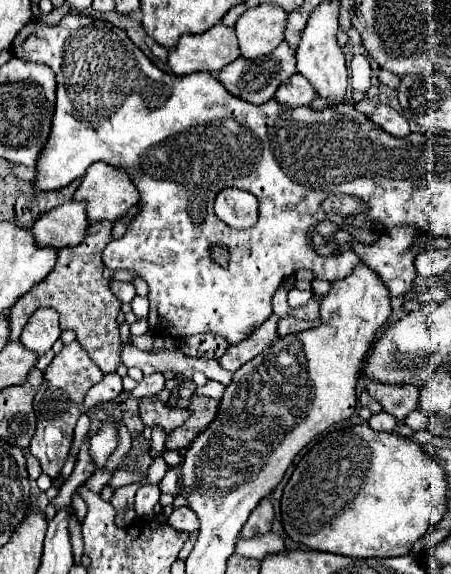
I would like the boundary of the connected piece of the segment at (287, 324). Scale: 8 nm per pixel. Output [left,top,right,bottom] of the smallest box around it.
[279,316,321,336]

